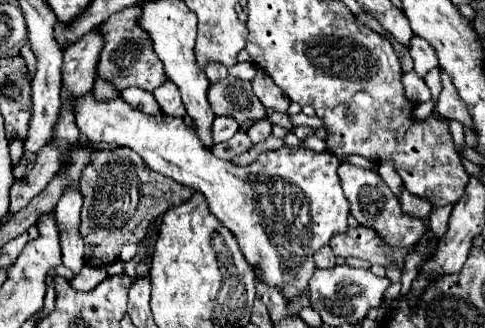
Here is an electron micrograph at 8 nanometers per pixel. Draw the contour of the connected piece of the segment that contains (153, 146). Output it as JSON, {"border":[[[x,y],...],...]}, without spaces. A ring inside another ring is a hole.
{"border":[[[92,92],[78,98],[76,102],[76,124],[84,138],[88,138],[92,144],[118,144],[128,146],[134,152],[142,156],[142,160],[148,164],[150,170],[168,176],[184,186],[190,186],[198,192],[202,192],[208,200],[208,206],[212,214],[234,234],[238,240],[238,246],[248,260],[248,264],[262,270],[262,276],[268,284],[280,286],[288,300],[294,300],[300,292],[306,292],[308,280],[314,272],[314,252],[318,252],[324,244],[330,242],[332,234],[346,232],[348,222],[346,216],[350,212],[348,200],[342,192],[340,178],[336,174],[340,160],[330,152],[314,152],[308,148],[292,148],[284,146],[274,152],[262,152],[258,160],[254,160],[250,166],[234,166],[232,162],[224,162],[216,158],[204,144],[200,144],[196,132],[192,126],[188,126],[182,118],[172,116],[148,116],[140,110],[134,110],[126,100],[116,98],[108,102],[98,102]]]}

